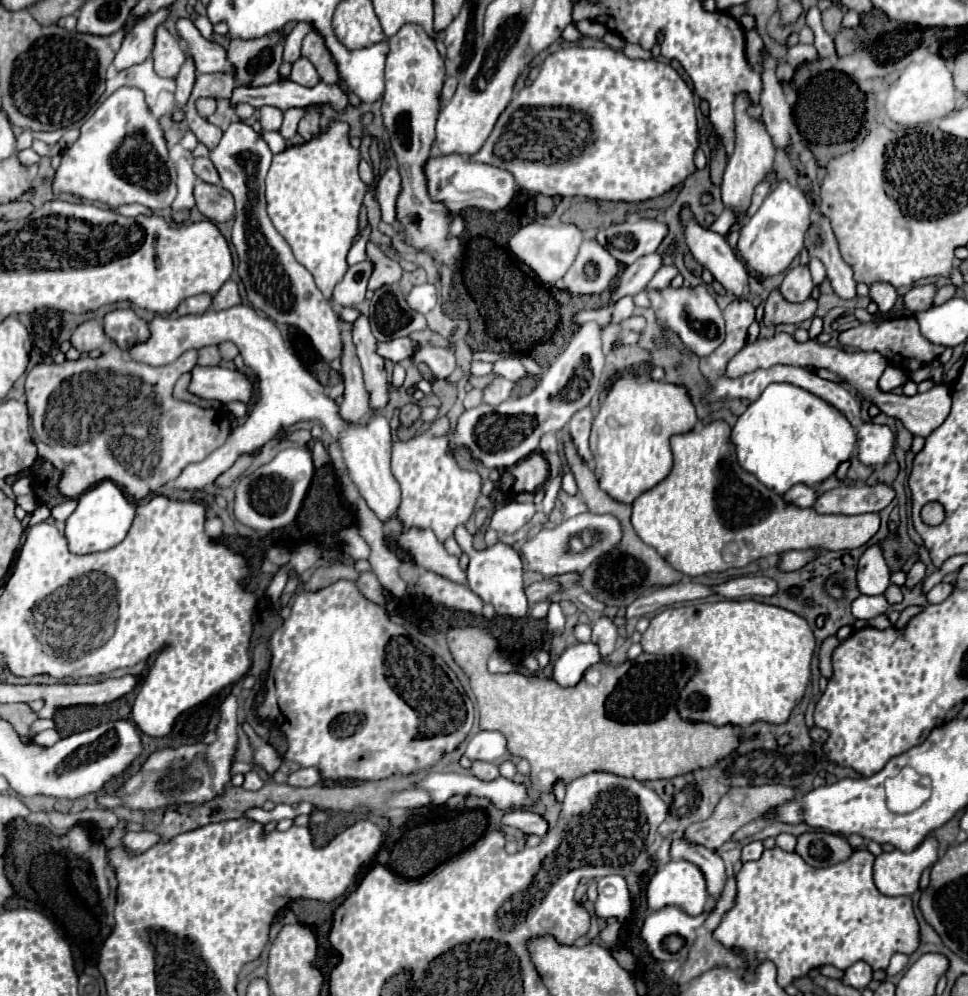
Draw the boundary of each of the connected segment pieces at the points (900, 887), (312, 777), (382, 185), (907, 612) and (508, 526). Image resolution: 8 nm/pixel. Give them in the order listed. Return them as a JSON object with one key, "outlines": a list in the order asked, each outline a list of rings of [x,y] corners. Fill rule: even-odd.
{"outlines":[[[[930,834],[912,852],[882,852],[874,862],[874,884],[884,896],[910,896],[918,890],[920,874],[938,860],[938,842]]],[[[300,768],[296,772],[290,772],[286,782],[290,786],[314,786],[320,780],[322,780],[322,776],[318,774],[318,770],[314,770],[314,768]]],[[[390,166],[378,182],[378,202],[382,208],[382,220],[388,224],[394,224],[394,202],[398,198],[398,186],[400,186],[400,174],[394,166]]],[[[908,606],[908,608],[904,608],[902,612],[900,612],[900,618],[898,618],[898,622],[894,624],[894,628],[898,628],[898,630],[902,630],[916,614],[920,614],[922,612],[922,606]]],[[[508,502],[508,504],[494,510],[492,520],[490,520],[490,528],[504,532],[504,534],[514,534],[524,524],[528,524],[534,514],[536,514],[536,504]]]]}

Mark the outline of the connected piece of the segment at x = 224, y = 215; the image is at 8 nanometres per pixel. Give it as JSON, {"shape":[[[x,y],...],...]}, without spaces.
{"shape":[[[198,180],[194,188],[194,198],[196,198],[196,208],[208,220],[218,224],[234,218],[234,198],[228,190]]]}

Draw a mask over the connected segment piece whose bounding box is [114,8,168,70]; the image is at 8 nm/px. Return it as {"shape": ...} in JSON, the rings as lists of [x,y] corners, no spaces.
{"shape":[[[160,8],[152,16],[140,20],[130,30],[130,34],[122,42],[122,48],[116,52],[116,58],[114,58],[116,70],[126,70],[134,64],[144,62],[150,56],[150,50],[154,48],[154,30],[164,22],[166,16],[168,16],[168,10]]]}

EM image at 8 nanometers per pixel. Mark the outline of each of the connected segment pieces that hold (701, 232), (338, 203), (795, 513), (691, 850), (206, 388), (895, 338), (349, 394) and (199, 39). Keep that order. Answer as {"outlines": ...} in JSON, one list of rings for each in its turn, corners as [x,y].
{"outlines":[[[[688,208],[682,212],[682,220],[686,226],[686,244],[706,270],[712,272],[712,276],[734,296],[748,296],[748,274],[744,264],[738,260],[726,238],[720,234],[714,234],[708,228],[698,226],[692,220],[692,214]]],[[[330,120],[328,128],[312,140],[274,154],[266,176],[268,216],[328,300],[348,270],[346,256],[360,232],[358,212],[368,190],[358,176],[360,150],[350,144],[348,130],[346,122]]],[[[718,420],[698,432],[672,436],[672,472],[632,504],[636,534],[674,570],[694,578],[790,550],[854,550],[866,546],[880,530],[880,514],[818,514],[814,508],[786,504],[734,462],[726,434],[730,426]]],[[[674,840],[670,848],[670,858],[672,860],[684,858],[688,862],[694,862],[706,876],[710,896],[714,900],[720,900],[724,884],[726,884],[726,868],[724,868],[722,858],[714,850],[708,850],[704,846],[692,846],[684,840]]],[[[194,366],[190,372],[188,392],[204,400],[218,400],[222,404],[232,400],[246,404],[252,398],[252,384],[238,370],[222,366]]],[[[892,318],[892,320],[884,320],[884,322],[860,324],[848,332],[842,332],[838,340],[840,340],[840,344],[856,348],[856,350],[880,352],[892,366],[896,366],[904,372],[914,372],[922,366],[928,366],[934,358],[938,358],[944,352],[944,346],[936,346],[920,334],[918,322],[914,322],[914,318]]],[[[340,322],[342,326],[342,378],[344,378],[344,398],[340,402],[342,418],[348,422],[362,422],[370,410],[370,396],[364,386],[364,376],[360,360],[356,356],[356,346],[352,342],[352,322]]],[[[188,18],[176,20],[176,32],[178,32],[178,38],[186,46],[186,54],[194,60],[198,72],[210,74],[210,72],[218,72],[218,70],[228,70],[226,50],[220,44],[206,40],[198,32],[198,28],[192,24],[192,20],[188,20]]]]}

